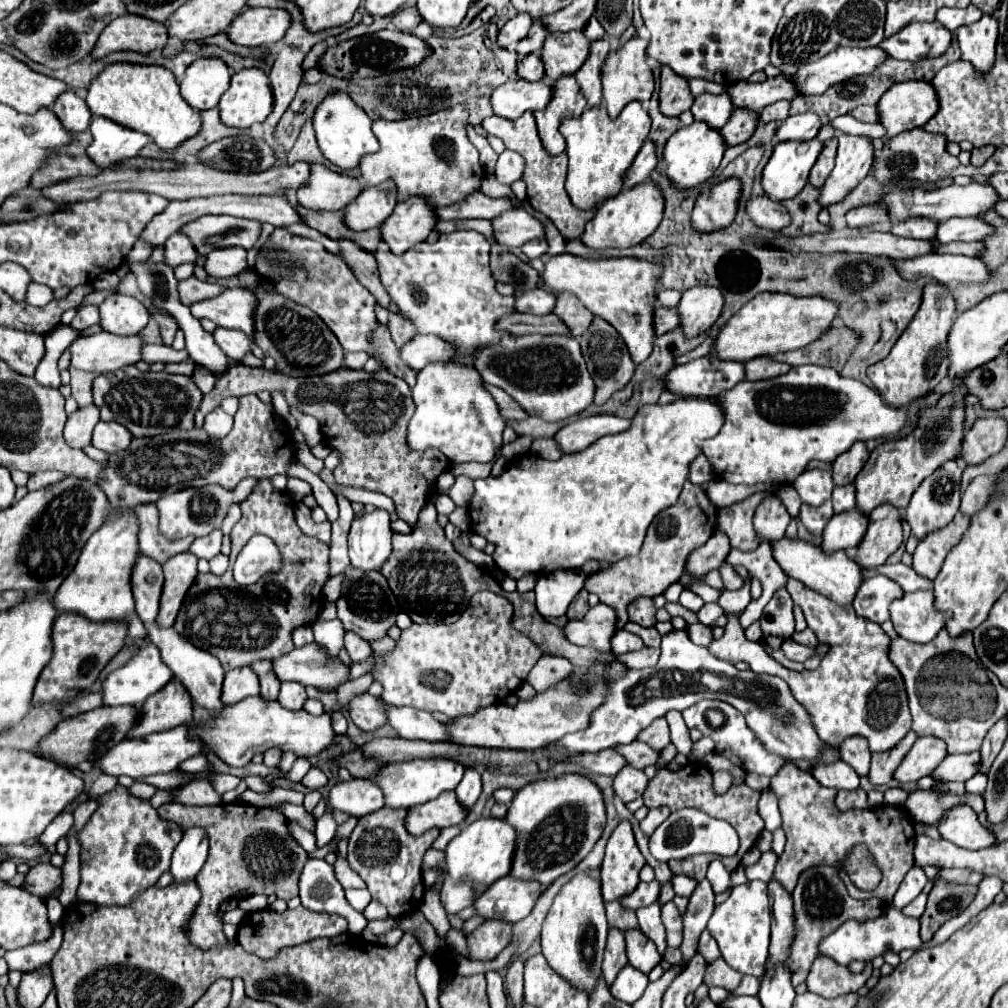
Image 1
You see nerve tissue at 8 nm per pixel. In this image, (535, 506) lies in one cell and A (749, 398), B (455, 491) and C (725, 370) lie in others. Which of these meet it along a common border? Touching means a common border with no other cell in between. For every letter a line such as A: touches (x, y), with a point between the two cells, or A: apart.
A: touches (719, 429)
B: touches (471, 493)
C: touches (694, 397)

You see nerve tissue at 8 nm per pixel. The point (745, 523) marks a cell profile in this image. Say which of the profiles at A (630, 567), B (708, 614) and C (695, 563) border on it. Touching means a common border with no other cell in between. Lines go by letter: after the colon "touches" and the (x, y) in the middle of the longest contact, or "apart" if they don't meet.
A: touches (716, 518)
B: apart
C: touches (726, 535)

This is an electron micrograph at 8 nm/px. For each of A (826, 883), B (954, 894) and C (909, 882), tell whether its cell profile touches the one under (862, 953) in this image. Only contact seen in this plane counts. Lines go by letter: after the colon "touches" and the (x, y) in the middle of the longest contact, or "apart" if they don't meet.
A: touches (842, 924)
B: touches (918, 930)
C: touches (896, 907)

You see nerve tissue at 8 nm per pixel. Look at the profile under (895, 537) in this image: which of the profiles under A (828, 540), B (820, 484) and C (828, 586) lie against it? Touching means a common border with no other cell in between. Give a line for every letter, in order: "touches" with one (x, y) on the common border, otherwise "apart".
A: touches (864, 534)
B: apart
C: touches (856, 562)

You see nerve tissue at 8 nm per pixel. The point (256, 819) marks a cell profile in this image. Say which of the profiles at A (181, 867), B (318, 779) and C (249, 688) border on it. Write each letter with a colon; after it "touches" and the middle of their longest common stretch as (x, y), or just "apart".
A: touches (208, 845)
B: apart
C: apart

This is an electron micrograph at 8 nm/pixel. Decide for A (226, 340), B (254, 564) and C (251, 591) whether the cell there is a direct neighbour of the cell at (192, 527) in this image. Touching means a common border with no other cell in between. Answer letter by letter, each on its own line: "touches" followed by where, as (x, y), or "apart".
A: apart
B: apart
C: touches (249, 493)

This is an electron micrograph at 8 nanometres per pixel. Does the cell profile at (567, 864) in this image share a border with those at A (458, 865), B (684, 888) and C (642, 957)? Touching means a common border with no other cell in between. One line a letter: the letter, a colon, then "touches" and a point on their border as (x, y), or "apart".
A: touches (515, 843)
B: apart
C: apart

